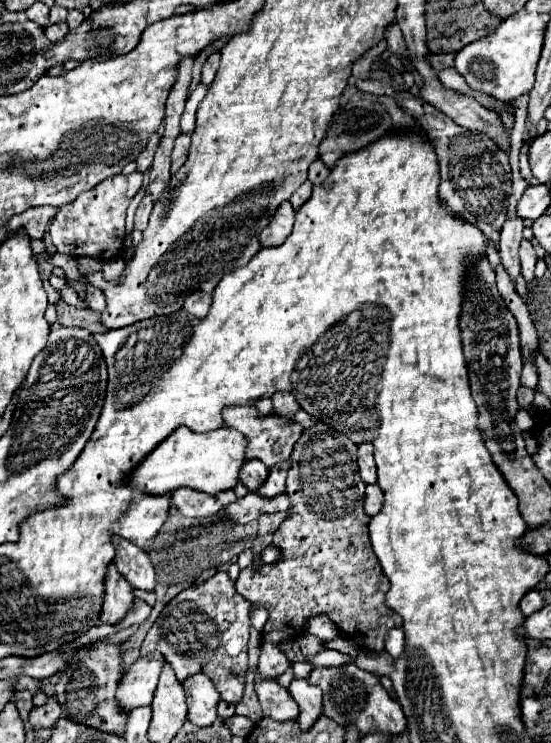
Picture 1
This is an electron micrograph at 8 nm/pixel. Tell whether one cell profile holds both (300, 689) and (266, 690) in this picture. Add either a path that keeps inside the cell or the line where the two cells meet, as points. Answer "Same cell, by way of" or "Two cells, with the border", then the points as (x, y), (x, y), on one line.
Two cells, with the border (288, 689), (289, 693), (291, 694), (291, 697), (293, 697), (293, 699), (296, 701), (296, 704), (298, 705), (300, 711), (297, 720)

